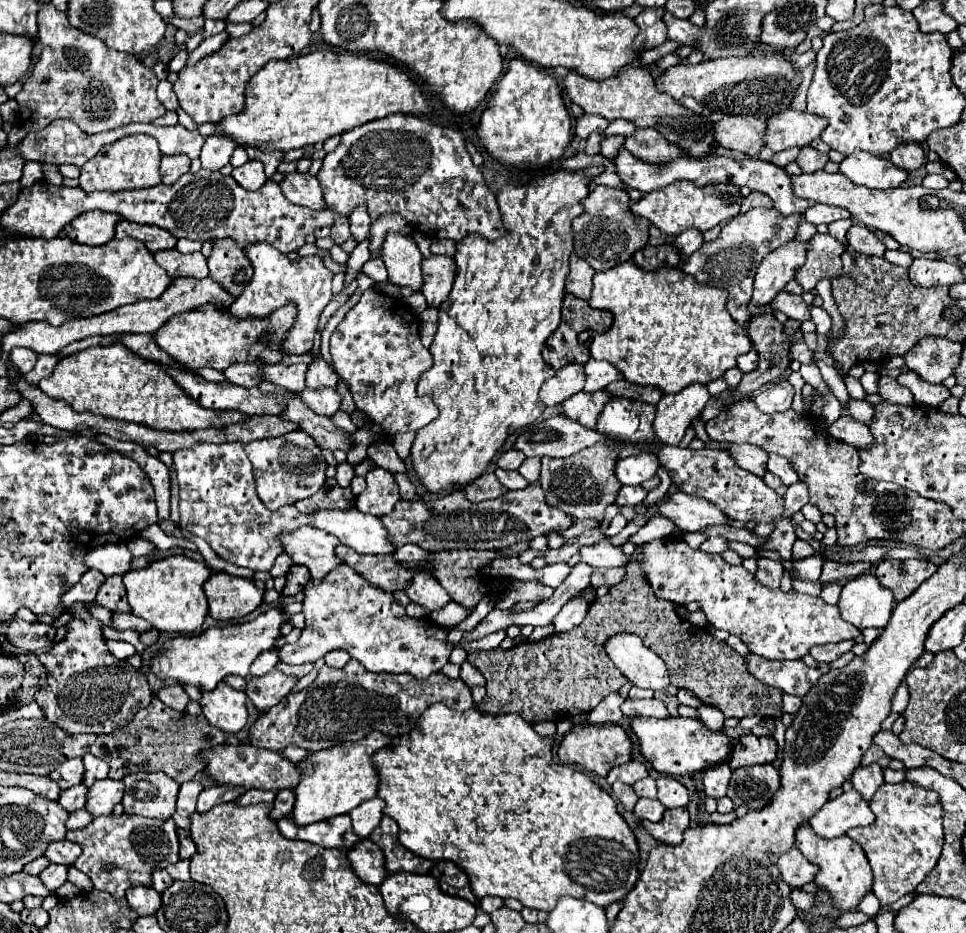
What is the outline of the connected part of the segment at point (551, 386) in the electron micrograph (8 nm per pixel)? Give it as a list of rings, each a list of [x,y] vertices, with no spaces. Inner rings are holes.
[[[567,365],[563,369],[559,369],[551,379],[547,379],[539,391],[539,399],[549,405],[555,407],[561,401],[565,401],[567,397],[579,393],[585,385],[585,373],[583,373],[583,365]]]

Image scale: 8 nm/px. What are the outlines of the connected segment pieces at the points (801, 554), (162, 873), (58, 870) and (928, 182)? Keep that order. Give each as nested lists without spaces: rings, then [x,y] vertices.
[[[803,539],[795,541],[795,545],[793,545],[793,559],[805,559],[805,557],[809,557],[813,553],[815,553],[815,547],[809,541],[803,541]]]
[[[159,869],[159,871],[153,873],[153,885],[151,885],[151,887],[153,887],[155,891],[161,893],[161,891],[165,891],[171,883],[173,883],[173,879],[169,877],[169,873],[167,873],[165,869]]]
[[[49,865],[39,873],[39,879],[43,881],[43,885],[51,891],[57,891],[57,887],[61,887],[67,881],[67,867],[63,865]]]
[[[927,173],[927,177],[923,179],[923,187],[927,187],[927,189],[945,189],[945,187],[949,187],[949,181],[941,175]]]

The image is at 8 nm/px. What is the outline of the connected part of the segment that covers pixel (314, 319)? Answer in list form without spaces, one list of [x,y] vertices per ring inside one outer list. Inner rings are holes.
[[[255,243],[245,249],[251,265],[253,265],[253,277],[245,291],[235,299],[235,303],[229,307],[231,315],[235,317],[257,317],[263,319],[271,315],[273,311],[285,307],[287,303],[297,305],[297,317],[293,327],[287,331],[285,339],[281,341],[281,351],[285,355],[303,355],[309,353],[313,347],[313,337],[317,331],[319,315],[331,301],[331,279],[333,273],[325,267],[321,255],[309,255],[299,259],[289,259],[285,253],[277,251],[275,247],[267,243]]]

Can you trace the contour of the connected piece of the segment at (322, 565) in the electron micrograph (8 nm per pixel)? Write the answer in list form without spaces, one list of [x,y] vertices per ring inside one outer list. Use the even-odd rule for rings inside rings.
[[[301,525],[289,533],[281,533],[279,543],[283,545],[283,551],[291,555],[293,563],[309,567],[315,581],[321,581],[325,573],[341,563],[335,555],[339,539],[313,525]]]

